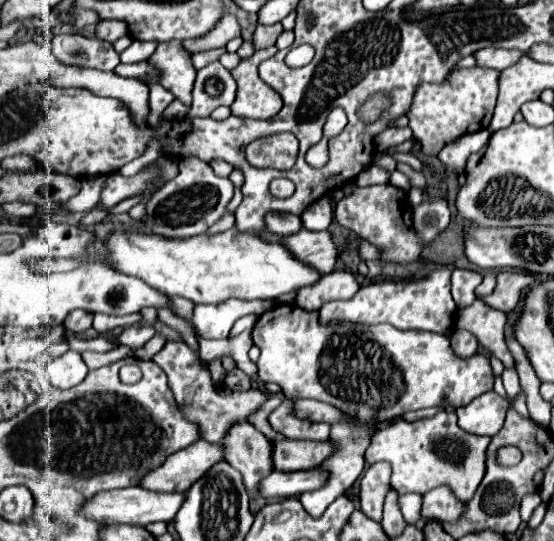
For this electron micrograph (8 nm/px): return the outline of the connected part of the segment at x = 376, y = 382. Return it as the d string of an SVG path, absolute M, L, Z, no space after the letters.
M276 304L258 318L252 340L260 348L260 358L256 362L258 380L278 384L282 394L290 400L314 398L332 404L352 418L352 422L330 424L328 440L336 444L336 456L330 456L318 466L328 472L328 484L298 496L304 510L316 518L362 474L366 464L364 452L380 416L392 416L394 422L410 410L430 406L460 408L492 390L492 368L488 358L474 354L462 360L452 352L448 338L436 332L412 332L396 330L390 324L370 326L340 320L320 324L318 312Z

